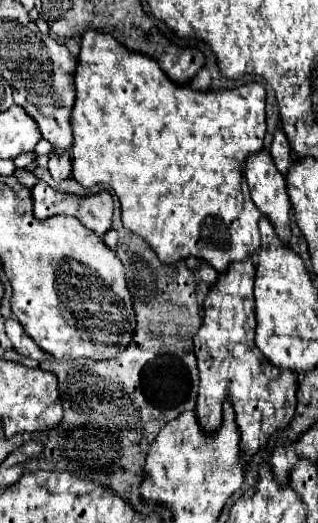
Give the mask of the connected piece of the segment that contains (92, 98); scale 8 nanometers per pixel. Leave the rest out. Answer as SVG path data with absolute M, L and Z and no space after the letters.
M85 31L81 35L81 53L77 59L77 71L75 71L75 105L71 111L71 129L73 129L73 179L79 181L83 187L91 187L97 183L107 183L111 189L115 189L119 203L121 203L121 217L125 229L141 235L153 251L159 255L163 263L175 263L179 259L185 259L189 255L195 255L203 261L207 261L215 271L225 271L225 267L231 261L241 261L247 255L255 253L261 243L259 235L259 217L255 203L249 197L249 189L243 175L243 163L249 153L255 153L263 147L265 137L265 89L261 83L247 83L241 87L235 87L231 91L217 89L217 91L195 91L189 85L179 85L171 81L165 71L159 67L157 61L151 57L131 51L125 45L117 43L111 35L99 33L99 31Z

